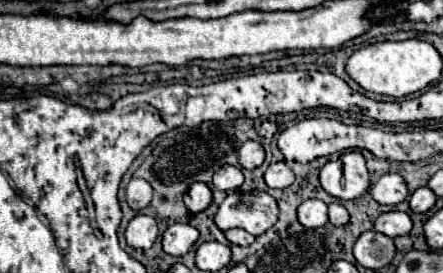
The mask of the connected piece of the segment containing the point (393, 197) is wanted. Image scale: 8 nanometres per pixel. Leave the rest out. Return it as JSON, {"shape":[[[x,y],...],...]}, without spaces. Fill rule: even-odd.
{"shape":[[[387,173],[383,175],[373,187],[371,187],[371,195],[377,203],[381,205],[399,205],[401,201],[405,201],[407,197],[407,183],[401,175],[397,173]]]}

